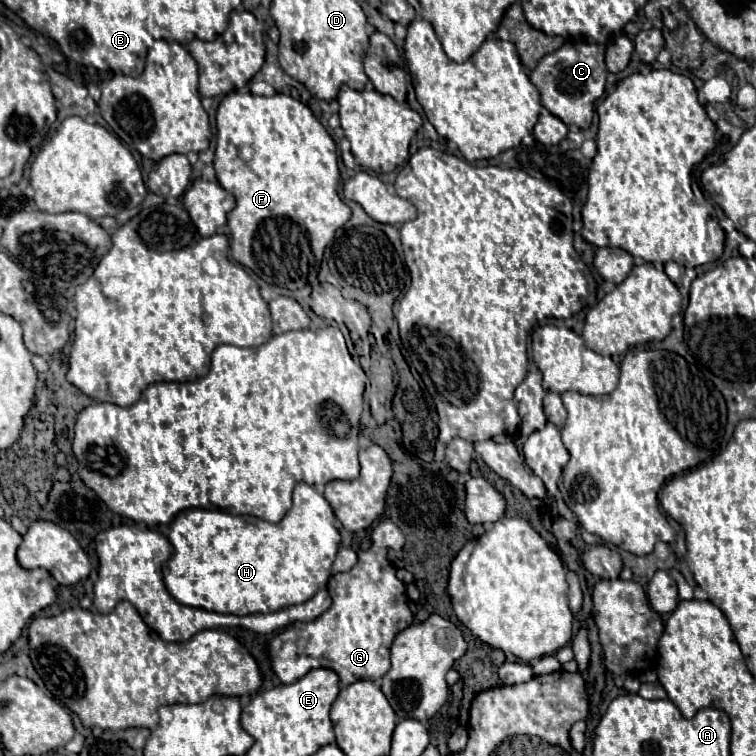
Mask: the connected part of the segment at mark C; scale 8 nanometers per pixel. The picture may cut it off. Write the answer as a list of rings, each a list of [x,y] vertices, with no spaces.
[[[570,41],[564,43],[558,51],[544,55],[536,69],[530,73],[530,81],[540,91],[542,105],[558,119],[564,119],[566,125],[578,125],[580,129],[590,127],[594,115],[594,101],[602,97],[608,75],[604,65],[604,51],[606,47],[600,43]]]

